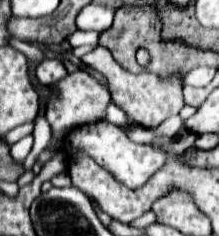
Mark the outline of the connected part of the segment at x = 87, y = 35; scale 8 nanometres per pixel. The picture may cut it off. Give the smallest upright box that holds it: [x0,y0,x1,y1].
[68,31,98,47]

